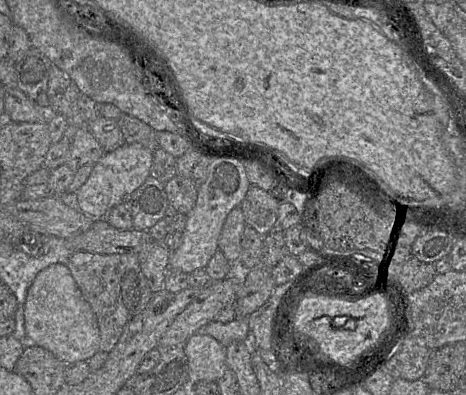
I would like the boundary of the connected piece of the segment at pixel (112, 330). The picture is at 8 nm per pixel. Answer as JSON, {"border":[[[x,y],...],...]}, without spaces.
{"border":[[[75,251],[66,266],[97,318],[100,331],[99,350],[109,353],[118,342],[125,325],[147,306],[153,295],[141,270],[138,254]]]}

